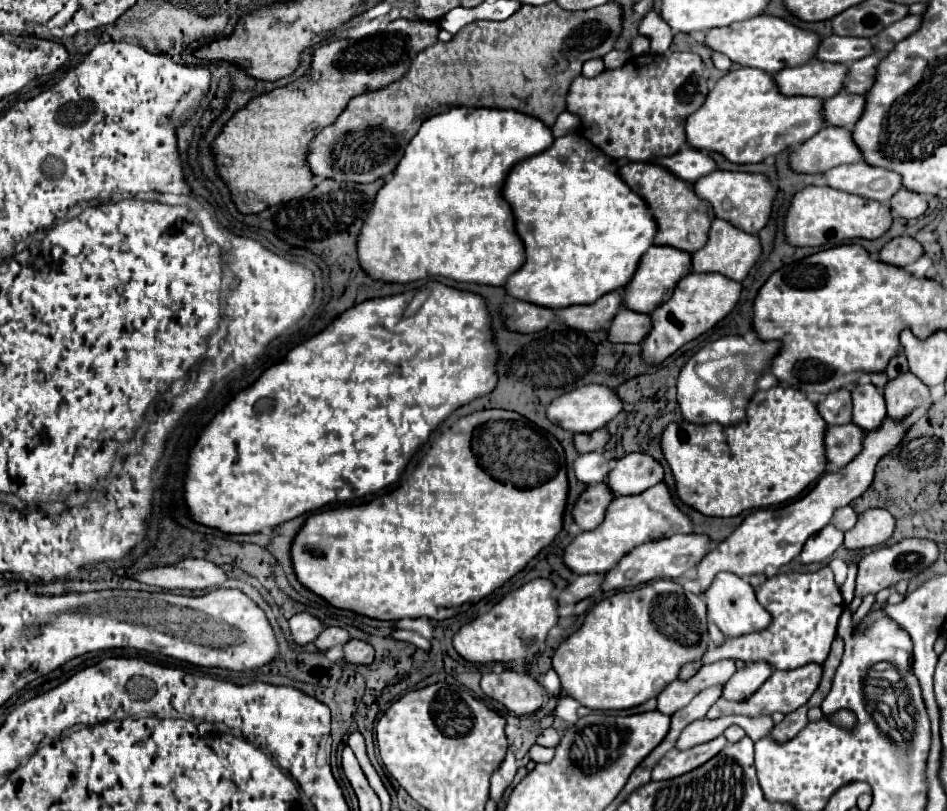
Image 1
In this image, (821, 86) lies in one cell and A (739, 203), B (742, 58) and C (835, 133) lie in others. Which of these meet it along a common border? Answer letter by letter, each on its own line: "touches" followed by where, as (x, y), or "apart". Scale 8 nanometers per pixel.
A: apart
B: touches (792, 66)
C: apart

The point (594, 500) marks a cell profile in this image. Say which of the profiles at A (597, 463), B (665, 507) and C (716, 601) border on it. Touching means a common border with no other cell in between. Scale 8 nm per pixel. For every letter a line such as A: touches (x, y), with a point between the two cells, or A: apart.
A: touches (595, 483)
B: touches (603, 517)
C: apart

